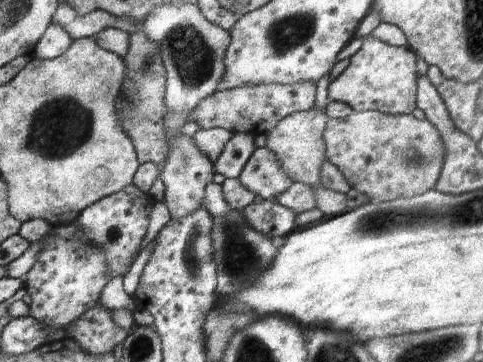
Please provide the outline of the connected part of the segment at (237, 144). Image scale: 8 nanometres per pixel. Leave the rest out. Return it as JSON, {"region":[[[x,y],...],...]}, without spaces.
{"region":[[[237,132],[224,147],[223,154],[215,160],[215,172],[226,179],[238,179],[248,159],[255,152],[255,137],[248,133]]]}

